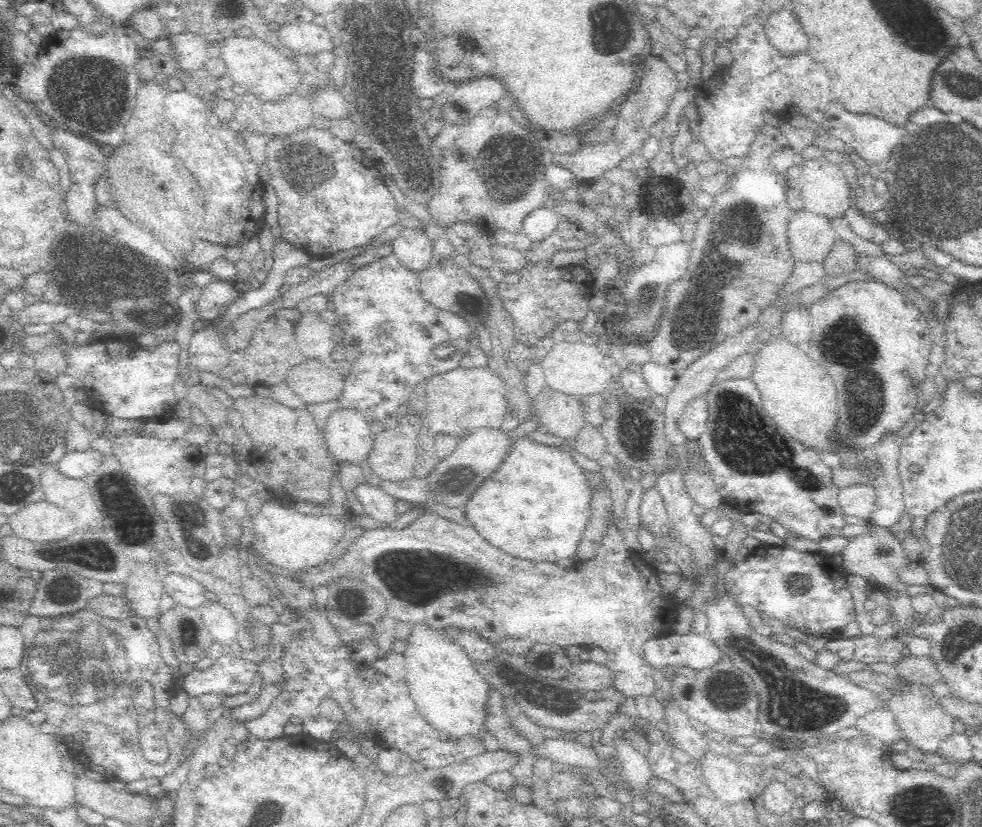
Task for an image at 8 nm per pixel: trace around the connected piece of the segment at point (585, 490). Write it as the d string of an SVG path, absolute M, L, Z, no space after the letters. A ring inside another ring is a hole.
M522 438L514 440L508 448L506 458L502 460L500 468L488 478L476 496L468 500L468 508L461 519L474 527L474 530L492 546L500 548L502 552L522 558L522 560L536 560L536 562L558 562L576 552L576 546L582 538L582 532L590 520L590 502L592 500L592 486L586 480L584 470L574 462L568 452L554 448L552 444L538 444L534 440Z

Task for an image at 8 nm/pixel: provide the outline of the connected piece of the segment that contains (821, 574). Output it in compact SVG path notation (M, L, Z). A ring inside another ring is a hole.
M778 545L758 546L746 560L736 562L725 574L727 592L740 606L751 606L769 620L778 620L786 629L808 635L805 643L818 653L823 651L830 639L842 637L842 628L856 621L855 606L843 568L833 558L822 553L801 552L791 547Z

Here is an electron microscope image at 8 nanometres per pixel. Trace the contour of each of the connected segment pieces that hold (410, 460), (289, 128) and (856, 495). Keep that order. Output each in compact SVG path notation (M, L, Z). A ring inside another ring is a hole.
M388 430L376 434L375 443L370 456L369 466L373 474L378 474L384 480L403 481L414 477L416 468L416 444L406 436Z
M292 96L280 104L264 104L262 108L266 114L266 134L270 138L282 140L312 126L310 104L300 96Z
M852 485L839 490L838 500L846 515L857 516L863 522L876 508L877 494L873 485Z

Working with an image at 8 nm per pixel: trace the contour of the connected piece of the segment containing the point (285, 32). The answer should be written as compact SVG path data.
M288 24L280 30L280 40L288 48L296 52L306 54L318 54L318 52L332 52L334 42L328 30L316 26L316 24Z

